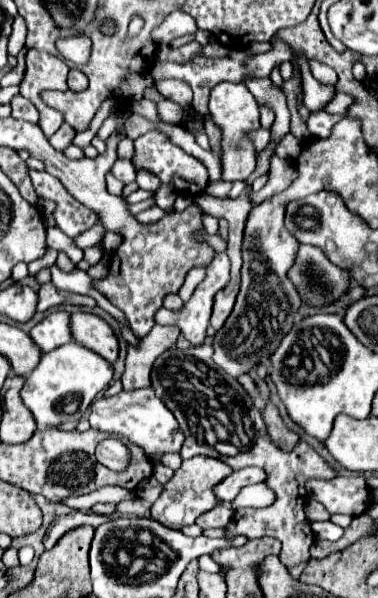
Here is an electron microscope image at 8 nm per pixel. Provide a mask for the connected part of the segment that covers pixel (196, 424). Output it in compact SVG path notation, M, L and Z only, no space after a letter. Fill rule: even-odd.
M212 344L192 346L180 350L176 346L168 348L164 354L158 356L152 368L152 388L156 396L166 404L166 408L176 416L182 432L184 432L184 446L180 456L192 458L196 454L204 454L210 458L218 458L226 462L232 470L240 470L246 466L258 466L266 470L268 478L266 484L276 492L276 502L268 508L246 508L244 514L234 512L232 522L226 524L224 538L260 538L260 536L274 536L282 542L280 562L286 568L298 566L300 562L308 562L310 546L314 542L314 532L310 528L310 520L304 514L306 498L300 498L300 484L304 478L318 476L318 478L336 478L338 472L328 466L328 462L304 440L300 440L290 452L280 450L268 436L262 412L254 406L248 392L242 384L224 374L212 362ZM216 426L224 430L224 438L216 436Z

